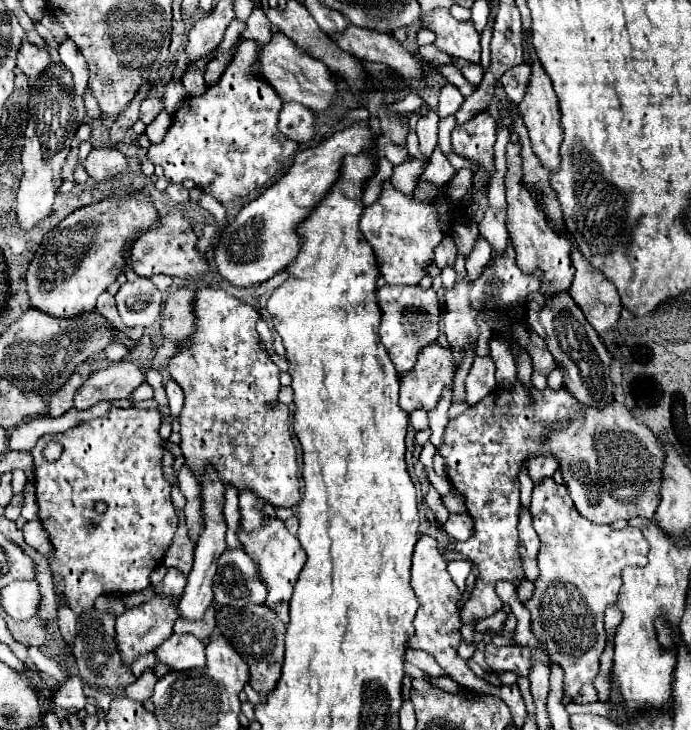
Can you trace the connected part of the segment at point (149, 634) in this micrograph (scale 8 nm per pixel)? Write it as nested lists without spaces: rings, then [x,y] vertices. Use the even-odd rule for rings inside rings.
[[[155,595],[145,605],[127,609],[125,615],[119,615],[115,625],[115,641],[119,645],[119,651],[123,653],[123,661],[127,661],[127,667],[131,667],[137,657],[147,655],[149,651],[155,651],[157,645],[161,645],[167,637],[171,637],[177,617],[179,615],[177,615],[175,603],[171,601],[171,597],[165,597],[165,595]]]

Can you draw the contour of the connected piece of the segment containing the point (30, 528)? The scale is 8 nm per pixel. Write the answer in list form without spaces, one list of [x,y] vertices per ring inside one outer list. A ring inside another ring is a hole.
[[[40,520],[28,521],[22,528],[25,542],[35,548],[38,552],[49,557],[53,552],[53,547],[49,541],[48,533],[43,529]]]

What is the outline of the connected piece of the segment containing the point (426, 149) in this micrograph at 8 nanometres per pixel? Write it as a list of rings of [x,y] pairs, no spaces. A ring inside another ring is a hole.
[[[431,107],[427,117],[421,117],[417,121],[417,135],[419,135],[419,147],[421,153],[425,157],[429,157],[437,145],[437,123],[439,123],[439,115],[437,115],[437,107]]]

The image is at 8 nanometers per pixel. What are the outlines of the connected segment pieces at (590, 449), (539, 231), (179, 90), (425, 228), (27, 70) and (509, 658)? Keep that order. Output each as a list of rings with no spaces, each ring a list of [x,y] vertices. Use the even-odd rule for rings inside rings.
[[[517,381],[511,389],[495,387],[495,389],[493,389],[489,395],[485,395],[479,403],[471,405],[463,415],[459,415],[457,419],[453,419],[453,421],[447,423],[445,435],[443,435],[443,443],[439,445],[439,455],[441,455],[441,457],[445,459],[445,463],[447,463],[447,477],[449,477],[449,483],[453,485],[453,489],[455,489],[459,495],[463,495],[465,505],[467,505],[467,511],[469,511],[469,515],[471,515],[473,521],[475,521],[475,533],[473,533],[471,539],[467,539],[467,541],[464,542],[450,541],[448,546],[451,550],[463,553],[463,555],[465,555],[469,561],[473,561],[473,563],[477,565],[477,569],[479,569],[479,581],[477,581],[477,585],[475,585],[475,589],[473,589],[473,595],[471,595],[469,601],[465,601],[463,623],[469,623],[469,621],[473,621],[473,619],[491,617],[491,615],[495,615],[495,613],[503,607],[503,601],[501,601],[501,599],[497,597],[497,593],[495,593],[495,583],[497,583],[497,581],[511,581],[511,583],[517,587],[517,585],[525,579],[525,573],[523,567],[521,567],[521,557],[519,557],[518,549],[519,536],[517,525],[519,522],[521,503],[520,485],[519,481],[517,481],[517,477],[519,477],[521,465],[523,465],[527,459],[537,457],[539,453],[555,453],[555,457],[559,457],[559,469],[561,469],[561,473],[563,473],[563,481],[565,481],[565,487],[567,487],[567,491],[569,491],[569,497],[575,501],[575,507],[579,509],[579,513],[583,513],[583,517],[587,517],[589,521],[595,521],[597,525],[609,525],[609,523],[613,523],[615,519],[631,519],[631,517],[645,517],[645,519],[651,519],[651,517],[655,515],[655,509],[657,509],[657,505],[659,505],[659,483],[661,483],[661,467],[663,467],[663,457],[665,457],[665,455],[663,455],[663,451],[661,451],[661,447],[659,447],[657,437],[655,437],[645,425],[637,423],[637,421],[631,417],[629,409],[627,409],[623,403],[613,401],[613,403],[609,403],[609,405],[605,405],[605,407],[579,405],[579,401],[575,401],[575,397],[571,397],[571,393],[567,393],[565,387],[559,389],[559,391],[553,391],[553,389],[549,389],[549,387],[543,389],[543,391],[537,391],[535,387],[527,389],[521,381]]]
[[[511,133],[507,145],[505,189],[507,189],[507,229],[511,245],[517,253],[517,265],[521,265],[523,273],[535,273],[535,269],[543,269],[543,285],[539,293],[545,295],[547,299],[559,293],[567,293],[571,289],[575,273],[569,259],[573,243],[567,237],[563,237],[563,233],[555,233],[555,229],[551,229],[547,215],[543,213],[543,209],[539,209],[539,201],[535,201],[535,197],[531,197],[531,189],[523,185],[523,165],[519,157],[519,145],[515,145],[515,133]]]
[[[187,69],[183,73],[179,73],[179,77],[171,77],[171,81],[165,85],[163,91],[163,111],[167,111],[171,117],[175,115],[175,109],[179,109],[179,105],[187,99],[185,87],[183,87],[183,75],[187,73]]]
[[[385,181],[381,185],[381,193],[377,201],[365,207],[361,215],[359,227],[373,247],[383,279],[391,285],[419,285],[419,281],[427,275],[427,265],[433,263],[433,251],[445,237],[443,225],[439,221],[437,201],[425,203],[415,199],[413,195],[405,195]]]
[[[23,39],[19,53],[17,53],[17,67],[27,75],[27,77],[37,77],[41,75],[51,63],[51,55],[47,53],[47,49],[37,47],[33,43],[29,43],[27,39]]]
[[[493,643],[485,649],[487,665],[493,671],[512,671],[520,677],[527,677],[529,674],[529,659],[545,661],[549,666],[549,658],[543,655],[539,649],[529,647],[495,647]]]

